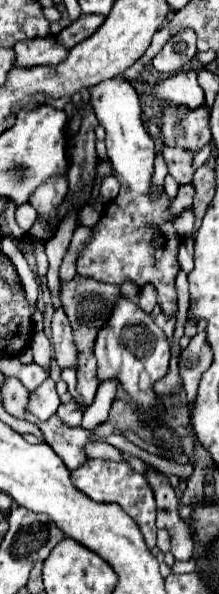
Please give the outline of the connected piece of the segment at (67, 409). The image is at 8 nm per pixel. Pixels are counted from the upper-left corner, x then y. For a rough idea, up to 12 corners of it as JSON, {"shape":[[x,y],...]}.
{"shape":[[75,400],[61,404],[57,416],[71,428],[81,426],[83,410]]}

